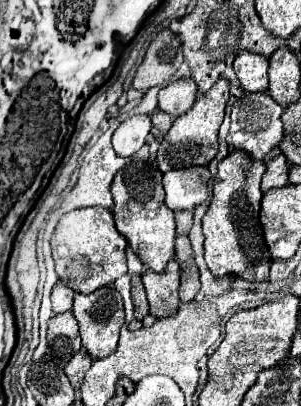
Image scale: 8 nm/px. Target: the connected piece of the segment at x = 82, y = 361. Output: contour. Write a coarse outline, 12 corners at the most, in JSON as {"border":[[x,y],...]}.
{"border":[[85,350],[69,360],[65,374],[75,390],[93,364]]}

